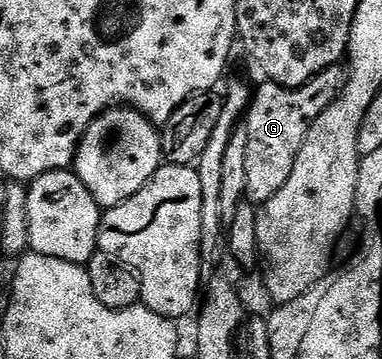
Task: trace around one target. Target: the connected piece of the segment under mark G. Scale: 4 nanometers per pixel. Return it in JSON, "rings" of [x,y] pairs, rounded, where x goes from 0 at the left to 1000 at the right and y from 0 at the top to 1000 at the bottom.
{"rings":[[[887,178],[846,192],[777,248],[751,248],[694,223],[691,240],[662,256],[644,318],[644,357],[652,387],[644,396],[644,521],[639,546],[657,568],[681,577],[733,529],[738,510],[770,465],[770,443],[785,401],[801,387],[809,345],[890,256],[906,203]]]}

